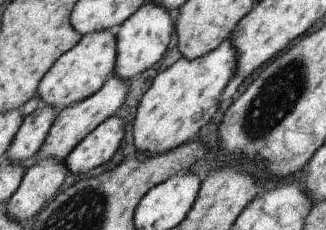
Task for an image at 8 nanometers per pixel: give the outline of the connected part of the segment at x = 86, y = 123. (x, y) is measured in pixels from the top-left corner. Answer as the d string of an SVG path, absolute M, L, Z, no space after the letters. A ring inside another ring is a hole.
M110 75L110 77L106 78L102 87L93 95L58 110L56 119L54 119L54 123L52 123L52 127L50 127L50 131L48 131L48 135L46 135L42 147L39 149L40 151L36 153L36 161L42 157L54 157L54 159L58 159L58 161L65 159L66 155L68 155L90 131L98 127L102 121L114 116L114 113L118 111L118 107L122 107L122 103L124 103L128 91L130 91L130 79L124 81L124 79L116 77L116 75Z

